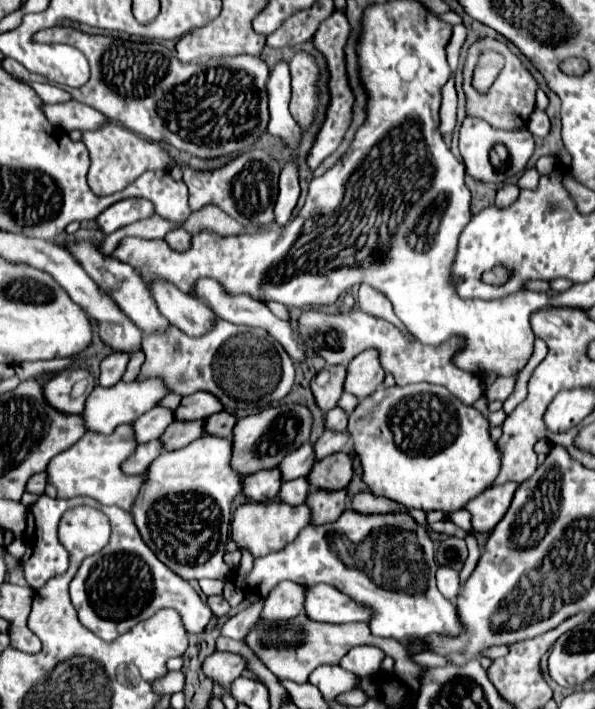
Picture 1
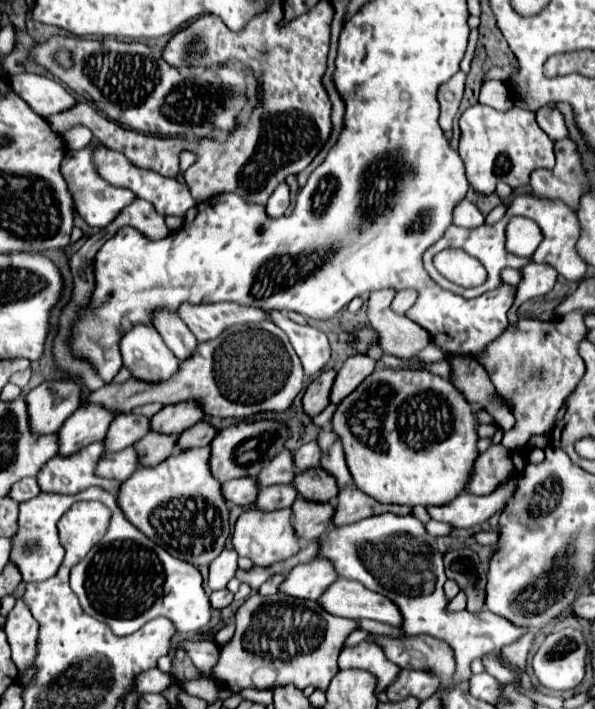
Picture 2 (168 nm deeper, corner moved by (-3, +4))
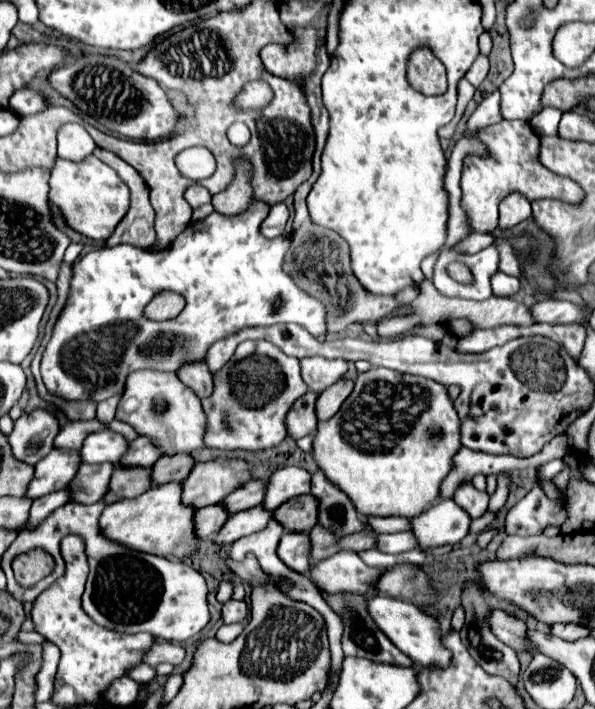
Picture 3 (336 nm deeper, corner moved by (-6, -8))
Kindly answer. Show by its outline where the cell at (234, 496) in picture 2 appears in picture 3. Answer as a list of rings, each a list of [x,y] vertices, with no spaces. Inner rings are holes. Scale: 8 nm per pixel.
[[[221,504],[199,508],[195,512],[195,536],[205,540],[205,538],[217,534],[221,530],[221,526],[227,522],[227,518],[229,518],[229,514]]]

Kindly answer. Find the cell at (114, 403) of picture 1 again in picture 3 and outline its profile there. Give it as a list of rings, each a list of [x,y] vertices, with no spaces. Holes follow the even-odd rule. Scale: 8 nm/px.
[[[51,450],[49,456],[45,456],[39,464],[35,464],[35,474],[31,484],[27,486],[25,498],[41,498],[51,492],[63,490],[73,476],[77,474],[81,460],[77,452],[61,452],[61,450]]]

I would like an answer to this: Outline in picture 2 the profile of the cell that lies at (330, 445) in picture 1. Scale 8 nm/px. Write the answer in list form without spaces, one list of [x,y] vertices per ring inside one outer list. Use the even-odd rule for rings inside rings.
[[[316,440],[300,446],[294,452],[294,464],[298,468],[298,472],[304,472],[308,468],[316,468],[320,464],[320,444]]]

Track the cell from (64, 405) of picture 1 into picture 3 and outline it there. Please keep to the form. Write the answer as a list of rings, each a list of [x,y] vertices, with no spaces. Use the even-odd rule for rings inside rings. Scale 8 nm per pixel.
[[[33,410],[15,422],[7,440],[11,442],[15,460],[35,466],[53,450],[53,438],[57,432],[59,422],[55,416],[45,410]]]

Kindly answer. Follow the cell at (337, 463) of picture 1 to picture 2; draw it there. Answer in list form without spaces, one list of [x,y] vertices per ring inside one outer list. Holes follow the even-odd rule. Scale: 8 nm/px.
[[[312,468],[308,472],[300,472],[294,478],[294,488],[300,496],[314,502],[328,502],[338,496],[336,478],[330,472],[322,472],[322,468]]]

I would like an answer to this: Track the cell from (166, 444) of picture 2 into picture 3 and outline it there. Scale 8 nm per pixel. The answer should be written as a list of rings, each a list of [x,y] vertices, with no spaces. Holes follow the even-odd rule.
[[[117,468],[111,476],[111,484],[109,484],[109,492],[103,498],[105,504],[111,504],[115,500],[123,500],[123,498],[135,498],[143,492],[147,492],[147,488],[151,488],[151,470],[143,470],[143,468]]]

